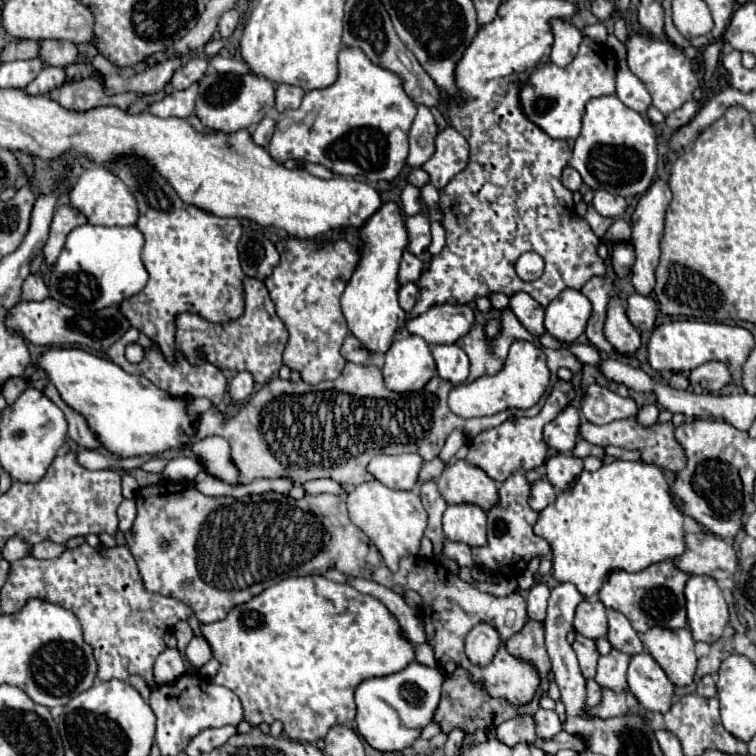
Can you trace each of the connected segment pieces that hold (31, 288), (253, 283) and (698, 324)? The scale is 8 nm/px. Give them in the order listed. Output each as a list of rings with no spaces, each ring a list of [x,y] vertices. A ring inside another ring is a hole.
[[[29,274],[25,278],[21,290],[23,290],[23,294],[21,294],[23,300],[45,300],[47,298],[47,286],[45,286],[43,278],[37,274]]]
[[[247,278],[245,280],[245,314],[239,320],[229,320],[223,324],[211,324],[201,316],[191,316],[185,312],[177,320],[177,350],[181,350],[191,364],[211,362],[221,370],[241,372],[247,370],[253,374],[257,384],[267,384],[275,372],[281,368],[281,354],[287,344],[287,330],[283,322],[277,324],[275,304],[269,296],[269,290],[263,280]],[[197,350],[205,352],[205,358],[199,358]]]
[[[671,320],[653,330],[647,352],[649,364],[653,370],[671,370],[671,372],[691,372],[693,368],[705,362],[723,362],[731,370],[731,380],[741,384],[743,364],[749,358],[749,352],[755,348],[753,334],[743,326],[729,326],[723,322],[703,322],[697,320]]]

